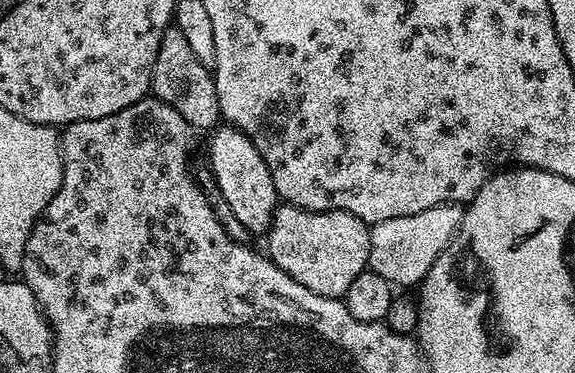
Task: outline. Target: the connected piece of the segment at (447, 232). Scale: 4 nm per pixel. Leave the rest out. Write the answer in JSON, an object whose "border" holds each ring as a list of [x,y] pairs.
{"border":[[[445,204],[430,207],[420,214],[388,218],[371,225],[369,238],[369,262],[367,267],[393,285],[419,285],[432,262],[450,244],[460,221],[463,209],[459,205]]]}

